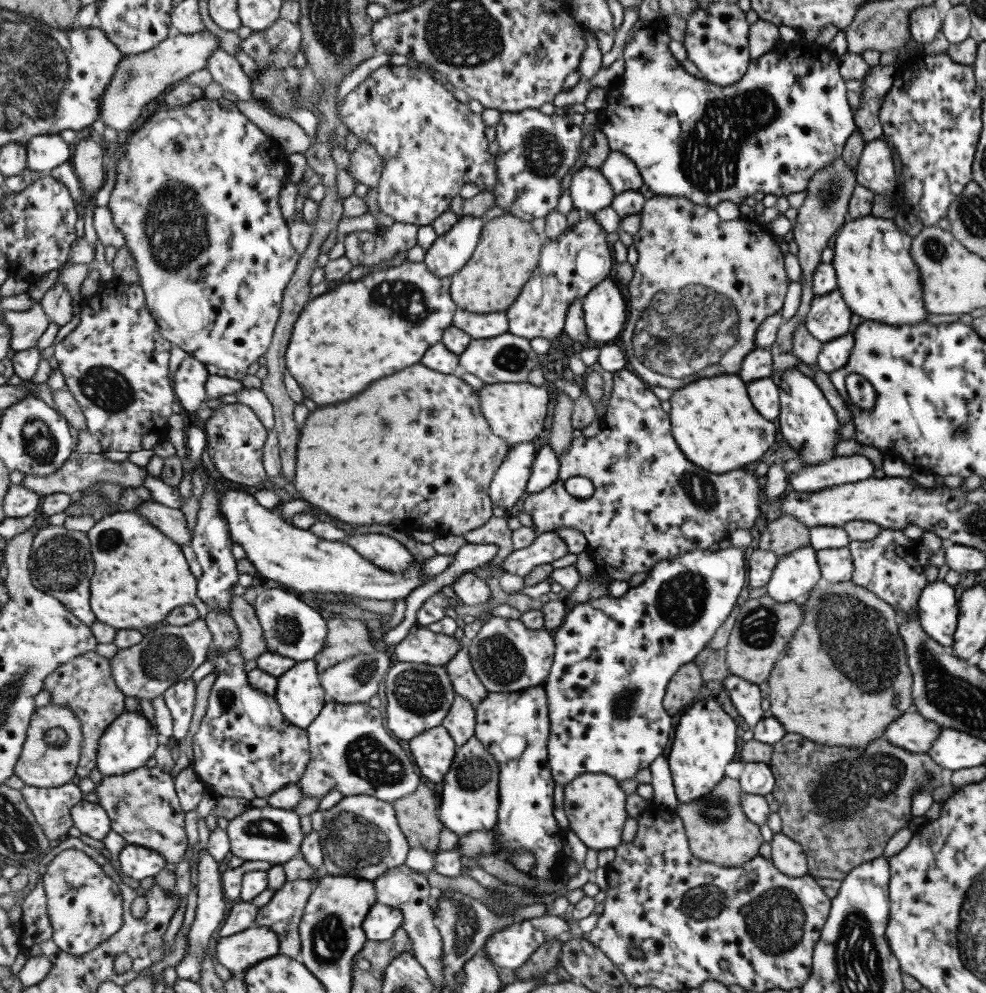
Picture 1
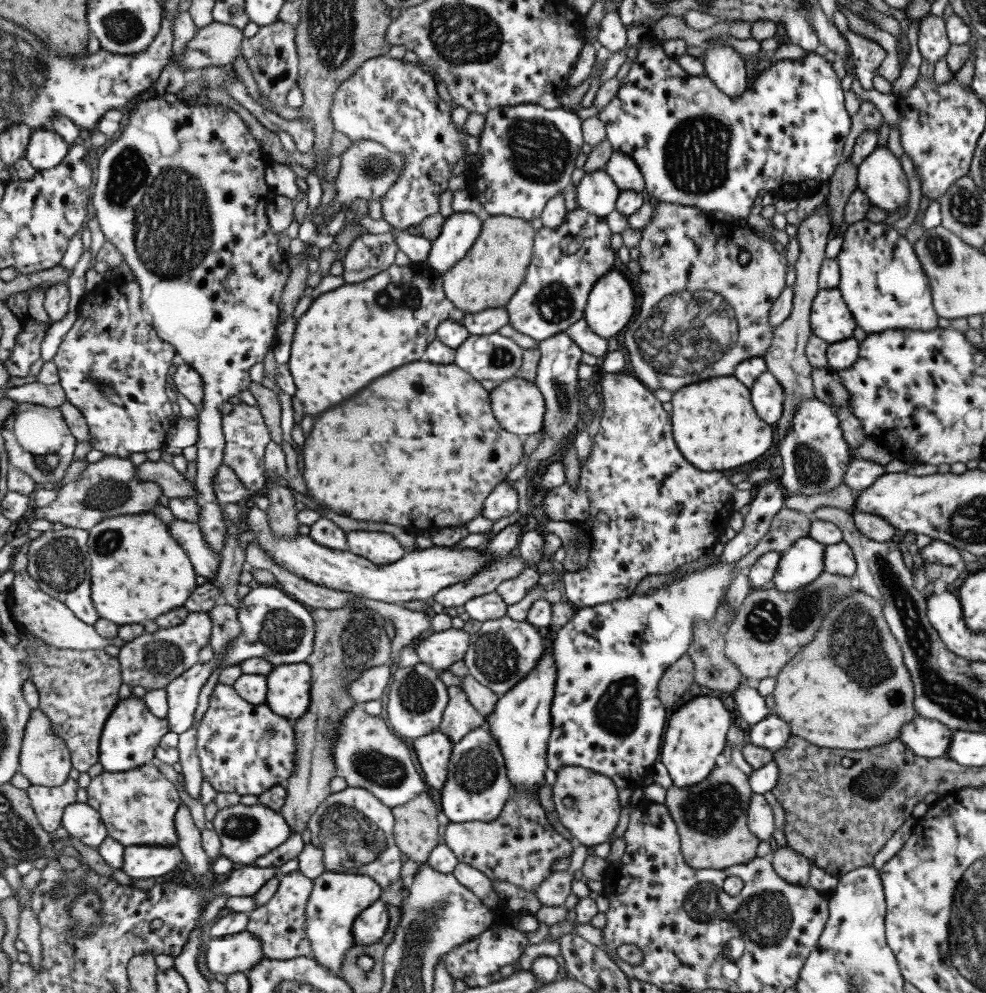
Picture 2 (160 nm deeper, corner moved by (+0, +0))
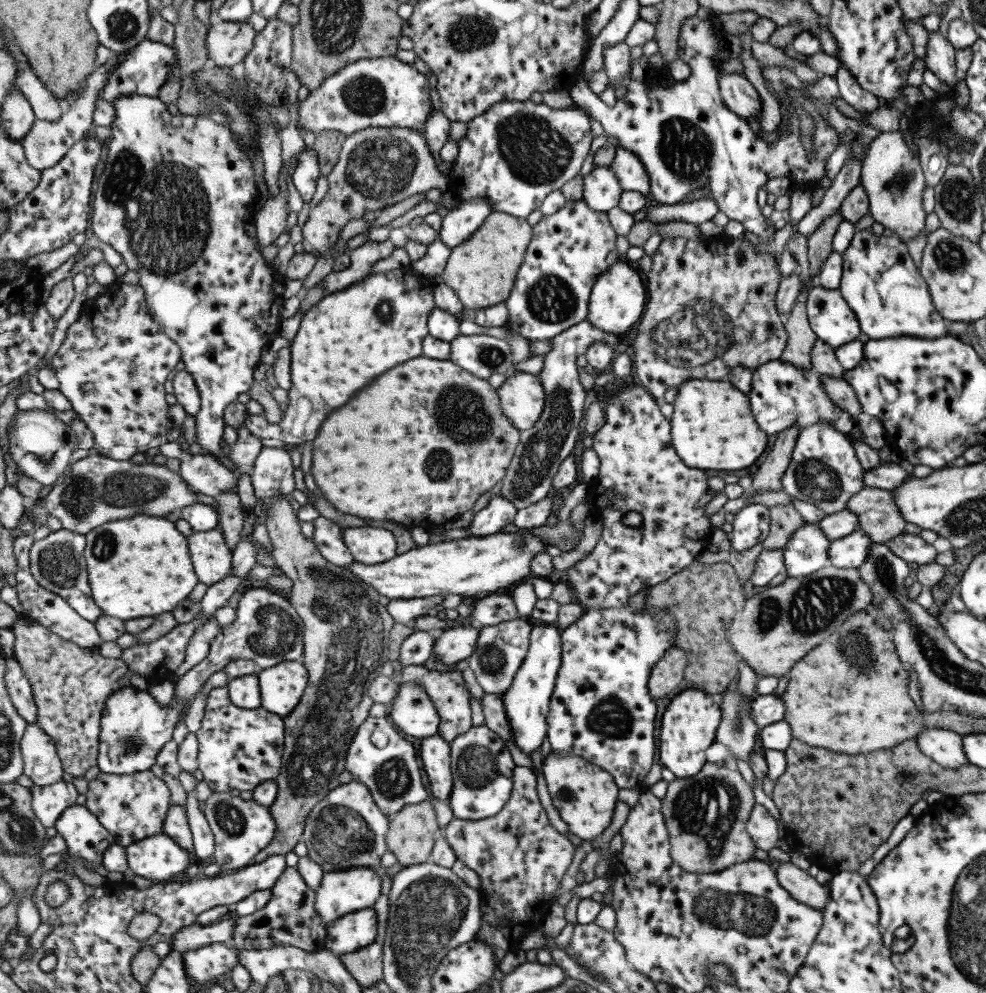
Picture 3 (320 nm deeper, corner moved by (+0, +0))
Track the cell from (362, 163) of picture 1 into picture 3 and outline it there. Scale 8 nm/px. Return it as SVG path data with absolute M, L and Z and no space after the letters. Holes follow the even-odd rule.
M369 128L360 133L353 134L346 138L338 163L327 175L328 191L322 200L311 210L302 229L304 234L303 252L313 254L319 258L321 254L329 252L337 242L338 234L349 224L349 220L363 218L369 210L381 211L391 204L397 204L413 194L427 192L433 188L442 191L448 188L448 179L439 172L437 162L427 148L426 135L413 130L413 128Z

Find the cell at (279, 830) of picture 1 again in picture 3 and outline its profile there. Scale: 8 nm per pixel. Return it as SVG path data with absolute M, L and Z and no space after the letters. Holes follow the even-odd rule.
M214 791L205 801L205 814L215 834L214 863L221 867L222 873L235 872L254 863L255 858L272 845L277 834L277 820L273 819L269 807L262 806L253 798L243 800L229 791Z

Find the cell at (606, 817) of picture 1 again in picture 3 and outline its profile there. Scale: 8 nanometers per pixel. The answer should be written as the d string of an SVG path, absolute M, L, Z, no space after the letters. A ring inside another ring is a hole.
M551 752L543 758L542 772L554 807L567 824L569 832L581 840L591 841L607 830L613 806L617 802L617 787L608 770L571 753Z

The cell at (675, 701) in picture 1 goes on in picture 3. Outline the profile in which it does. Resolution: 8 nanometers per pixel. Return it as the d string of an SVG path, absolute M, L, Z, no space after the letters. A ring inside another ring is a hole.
M675 646L663 654L661 662L657 662L657 670L653 670L653 678L648 678L648 690L653 690L653 698L663 698L682 686L686 664L686 654Z

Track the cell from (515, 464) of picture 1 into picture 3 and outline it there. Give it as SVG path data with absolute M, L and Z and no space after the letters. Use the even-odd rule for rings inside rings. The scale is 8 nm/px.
M495 495L488 504L477 511L468 526L475 537L486 537L500 533L507 524L516 522L518 508L502 496Z

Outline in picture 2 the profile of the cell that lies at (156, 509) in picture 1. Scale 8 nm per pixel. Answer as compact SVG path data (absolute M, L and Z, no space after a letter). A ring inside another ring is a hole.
M176 519L169 524L172 535L188 551L196 573L214 582L221 568L222 556L209 544L198 523Z

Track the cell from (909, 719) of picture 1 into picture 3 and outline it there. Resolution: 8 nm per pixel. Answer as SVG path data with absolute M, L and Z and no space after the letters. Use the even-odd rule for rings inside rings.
M922 729L915 736L918 749L941 768L959 768L968 764L961 735L949 729Z

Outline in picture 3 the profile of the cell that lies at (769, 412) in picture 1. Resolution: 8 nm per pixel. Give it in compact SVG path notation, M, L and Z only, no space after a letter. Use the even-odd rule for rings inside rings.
M776 359L753 369L750 383L750 390L746 395L749 408L759 430L763 430L765 434L779 434L790 426L796 426L800 431L814 422L826 421L849 440L852 438L863 440L856 416L851 416L829 402L820 376L813 370L797 370L795 366L789 366Z

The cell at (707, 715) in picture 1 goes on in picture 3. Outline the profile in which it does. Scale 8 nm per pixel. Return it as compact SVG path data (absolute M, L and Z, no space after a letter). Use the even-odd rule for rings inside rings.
M697 687L683 688L675 694L662 714L658 728L660 766L667 768L676 778L687 778L699 772L706 762L703 751L714 742L715 729L720 718L720 705L716 696Z

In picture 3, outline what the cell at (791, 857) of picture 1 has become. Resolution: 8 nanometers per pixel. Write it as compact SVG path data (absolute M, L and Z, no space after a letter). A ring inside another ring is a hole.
M790 861L779 863L775 874L777 883L789 893L791 898L815 910L824 909L828 901L827 886L817 884L807 872L799 870Z

